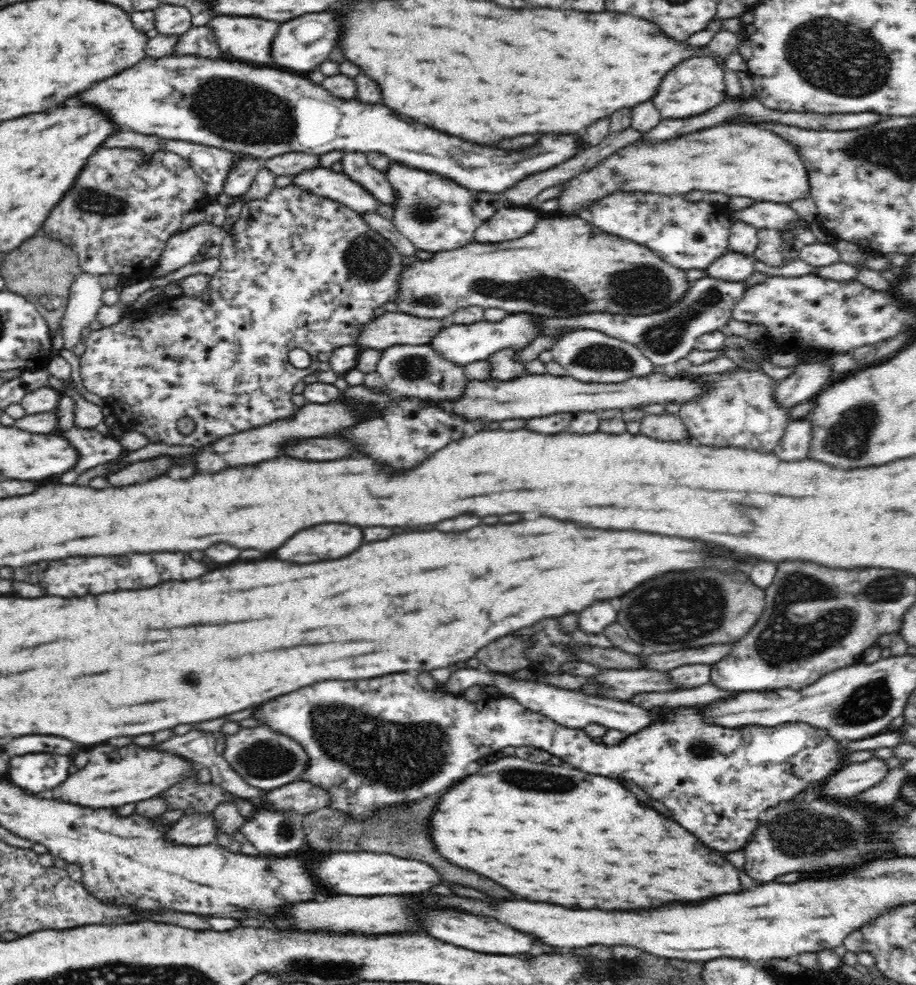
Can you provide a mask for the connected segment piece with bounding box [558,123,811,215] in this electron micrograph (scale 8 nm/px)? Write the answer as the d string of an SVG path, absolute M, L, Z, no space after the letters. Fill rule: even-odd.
M741 124L717 125L702 132L680 136L676 140L660 144L638 144L626 146L618 154L611 154L602 164L590 172L584 172L566 181L566 189L558 197L559 210L574 215L578 208L586 208L592 202L612 194L612 192L657 192L664 195L682 195L690 190L708 190L722 192L727 196L743 196L754 202L773 202L784 204L811 197L811 186L808 180L808 169L804 168L798 150L788 144L778 134L757 126Z

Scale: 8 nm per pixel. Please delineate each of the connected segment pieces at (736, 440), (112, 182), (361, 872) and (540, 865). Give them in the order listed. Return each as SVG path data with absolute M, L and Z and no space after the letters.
M736 370L711 379L711 389L697 401L682 403L679 417L689 436L697 444L709 447L750 449L774 452L792 420L789 410L774 401L773 389L778 382L760 370Z
M102 148L88 160L72 192L50 212L44 232L74 248L80 268L90 274L130 276L137 268L156 262L172 235L176 235L184 214L203 207L209 196L204 184L188 161L170 151L146 154L133 148Z
M330 852L318 862L310 864L312 874L318 884L326 886L334 894L348 896L382 896L382 894L416 894L426 892L428 888L442 882L438 872L428 864L418 860L402 860L388 854L372 854L372 852Z
M503 757L492 764L486 764L480 768L476 776L470 776L466 782L452 786L442 800L436 806L436 812L432 814L430 820L430 838L436 846L436 850L452 864L460 868L474 870L514 894L524 896L526 900L536 900L536 902L550 902L550 904L560 904L566 908L602 908L602 910L646 910L646 908L658 908L662 904L670 902L700 902L712 896L720 894L730 894L730 892L740 892L740 880L738 880L738 868L734 868L728 860L724 860L722 852L710 850L700 840L696 842L696 836L692 836L688 830L680 828L674 820L666 820L660 812L648 808L632 792L628 792L622 784L616 780L604 778L604 776L592 776L587 772L582 772L566 764L550 765L546 763L535 763L526 759L514 757Z

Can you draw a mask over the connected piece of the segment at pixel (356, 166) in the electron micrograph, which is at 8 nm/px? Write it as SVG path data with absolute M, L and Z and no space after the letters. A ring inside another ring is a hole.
M350 152L344 153L342 158L342 173L350 176L354 182L358 182L370 194L374 195L379 202L386 206L395 208L397 205L397 192L386 179L386 174L374 169L369 163L366 153Z

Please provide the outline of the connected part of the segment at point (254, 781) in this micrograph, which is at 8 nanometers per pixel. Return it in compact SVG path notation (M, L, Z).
M266 725L241 728L232 735L226 735L223 757L248 784L265 792L297 781L300 772L306 768L306 762L309 762L304 748L292 737L280 735Z

